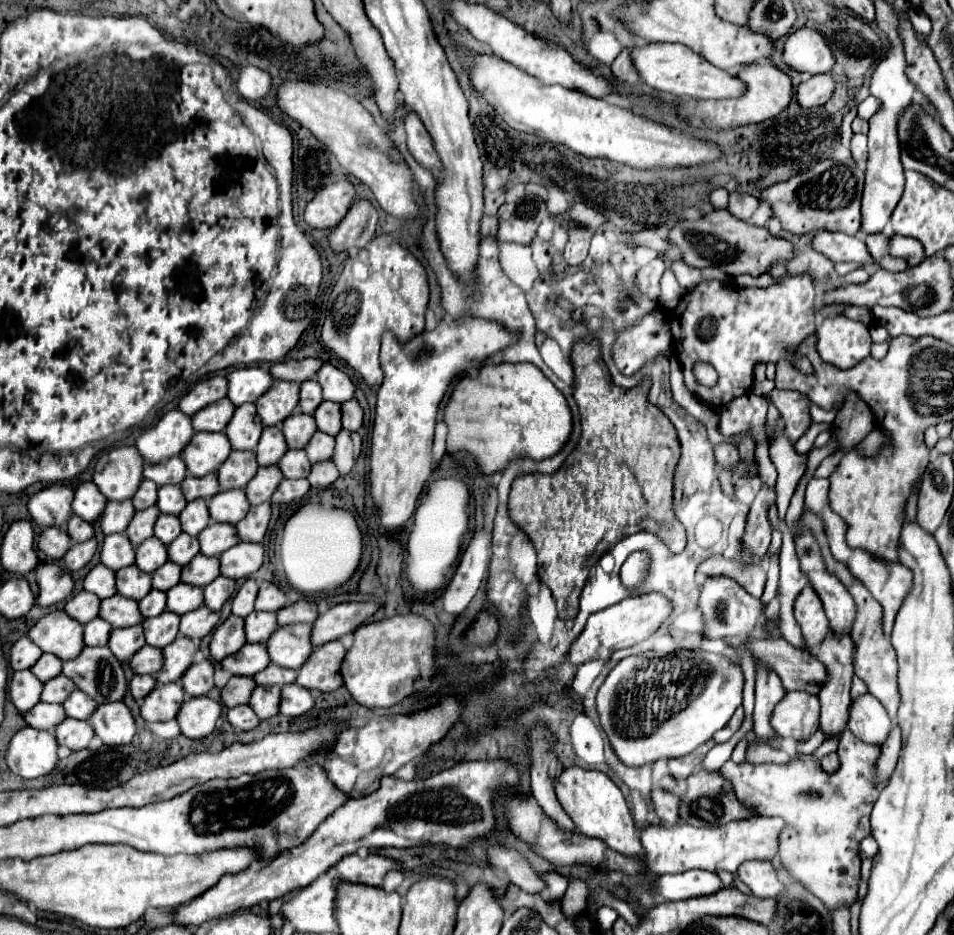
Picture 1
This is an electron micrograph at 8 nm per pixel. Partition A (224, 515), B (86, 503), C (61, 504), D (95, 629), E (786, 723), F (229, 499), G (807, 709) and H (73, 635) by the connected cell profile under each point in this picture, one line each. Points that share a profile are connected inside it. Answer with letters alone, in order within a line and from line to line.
A F
B
C
D
E G
H

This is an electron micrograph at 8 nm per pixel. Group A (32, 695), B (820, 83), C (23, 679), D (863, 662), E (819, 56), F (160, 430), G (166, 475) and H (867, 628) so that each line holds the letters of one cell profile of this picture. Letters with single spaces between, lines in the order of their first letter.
A C
B
D H
E
F
G

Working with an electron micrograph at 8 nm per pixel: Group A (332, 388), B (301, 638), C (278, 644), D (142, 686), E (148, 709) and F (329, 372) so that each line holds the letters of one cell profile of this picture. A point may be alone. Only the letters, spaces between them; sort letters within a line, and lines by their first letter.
A F
B C
D
E

